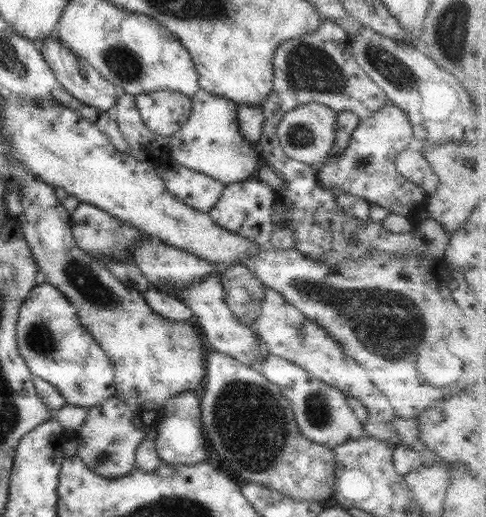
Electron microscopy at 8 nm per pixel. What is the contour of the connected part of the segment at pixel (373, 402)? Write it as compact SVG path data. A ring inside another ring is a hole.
M267 286L264 289L265 298L261 300L261 312L259 312L253 327L259 335L259 339L267 346L267 351L271 355L278 355L299 364L311 376L339 388L347 396L357 398L368 410L368 423L364 427L365 435L397 446L398 438L390 425L390 421L395 416L395 411L385 394L379 391L370 380L367 370L357 364L355 358L349 354L345 355L341 344L325 328L303 315L293 304L287 302L279 292L267 288ZM302 325L305 330L303 338L299 336Z

